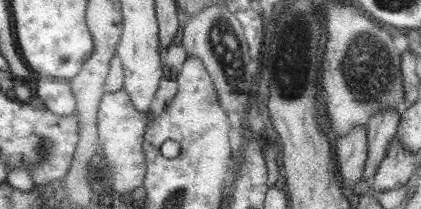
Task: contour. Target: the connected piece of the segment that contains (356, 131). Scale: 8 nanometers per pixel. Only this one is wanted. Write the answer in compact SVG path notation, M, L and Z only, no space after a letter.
M357 125L335 141L340 182L358 186L362 183L364 164L367 160L366 127Z

